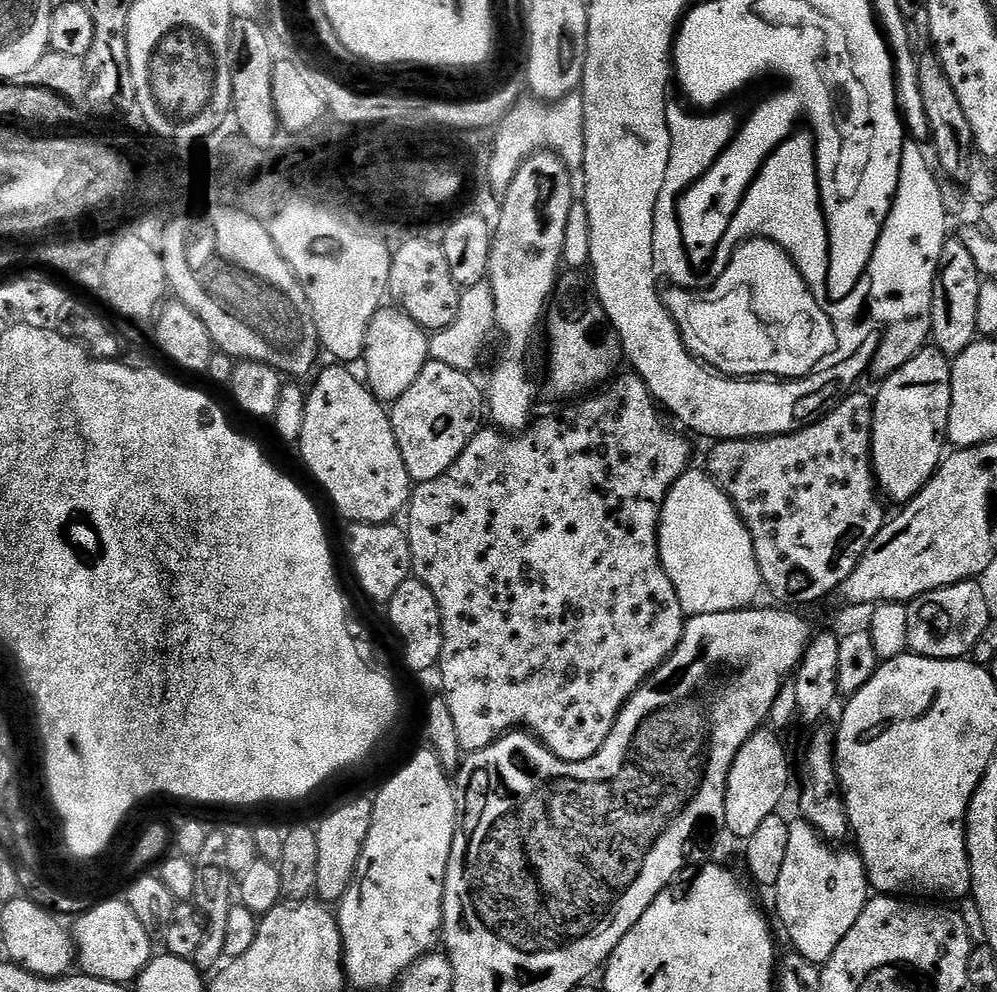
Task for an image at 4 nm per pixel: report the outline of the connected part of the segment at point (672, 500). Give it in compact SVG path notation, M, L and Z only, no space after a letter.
M689 470L672 483L672 488L660 505L660 521L656 529L656 555L666 578L674 586L674 594L685 617L698 614L722 614L749 607L752 600L762 592L758 564L752 550L748 528L740 521L728 496L708 475L707 471Z

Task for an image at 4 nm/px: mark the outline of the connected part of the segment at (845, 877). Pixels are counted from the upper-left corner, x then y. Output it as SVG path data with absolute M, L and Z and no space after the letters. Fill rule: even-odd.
M793 823L788 829L788 844L771 889L776 916L789 942L817 966L832 957L870 899L870 885L859 855L852 850L835 852L832 848L835 847L825 843L808 824Z

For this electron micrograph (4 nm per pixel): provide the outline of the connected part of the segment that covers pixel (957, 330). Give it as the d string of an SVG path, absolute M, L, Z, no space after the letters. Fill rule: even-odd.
M958 238L945 239L936 277L932 279L932 305L928 311L928 331L935 351L955 358L962 349L977 339L975 306L981 283L970 252L962 246Z

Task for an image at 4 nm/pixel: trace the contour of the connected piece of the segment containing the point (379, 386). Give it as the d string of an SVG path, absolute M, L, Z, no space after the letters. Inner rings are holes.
M381 307L380 311L374 314L366 334L362 357L365 372L363 375L366 377L368 389L381 402L395 402L402 398L402 394L406 394L406 390L414 386L414 378L422 374L425 364L430 359L429 333L419 328L399 307L388 307Z

